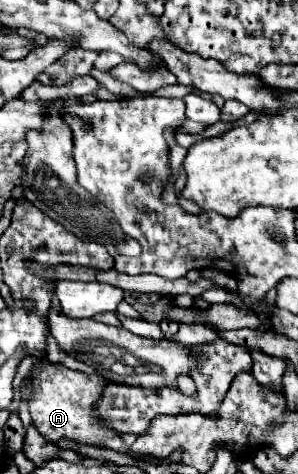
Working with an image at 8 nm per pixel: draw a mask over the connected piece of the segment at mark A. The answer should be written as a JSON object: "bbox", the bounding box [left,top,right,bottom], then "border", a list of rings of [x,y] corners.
{"bbox":[30,363,128,453],"border":[[[42,363],[42,367],[32,373],[32,377],[34,377],[34,397],[30,401],[30,415],[32,415],[36,429],[44,435],[44,439],[48,439],[50,443],[60,441],[60,439],[70,439],[70,441],[84,443],[84,445],[98,445],[100,443],[106,449],[114,449],[118,453],[128,453],[120,433],[112,431],[98,415],[94,415],[96,403],[102,399],[104,389],[106,389],[106,381],[102,377],[86,375],[86,373],[80,373],[80,371],[72,371],[64,365],[50,365],[50,363]]]}

